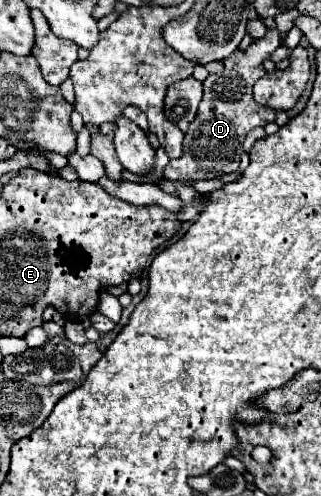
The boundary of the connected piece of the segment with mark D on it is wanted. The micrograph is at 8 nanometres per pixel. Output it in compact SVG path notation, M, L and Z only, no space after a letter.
M268 30L264 38L252 42L244 52L236 50L230 58L224 60L224 70L218 74L210 74L204 80L204 98L200 102L196 118L190 122L188 132L184 134L184 152L178 160L170 160L164 168L164 178L172 182L198 182L220 178L222 174L230 174L238 170L242 142L246 134L256 126L266 126L268 122L276 120L276 112L268 110L254 102L252 88L256 80L260 80L266 70L262 62L270 58L270 54L280 46L280 32Z

